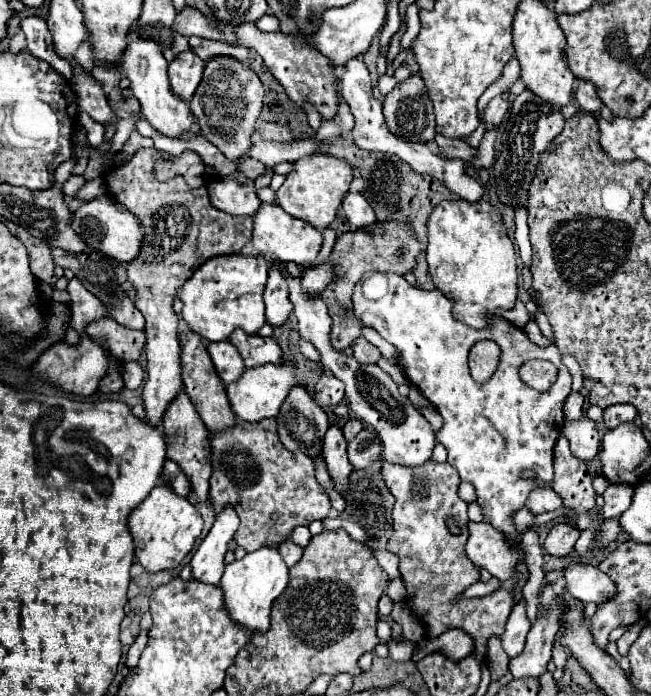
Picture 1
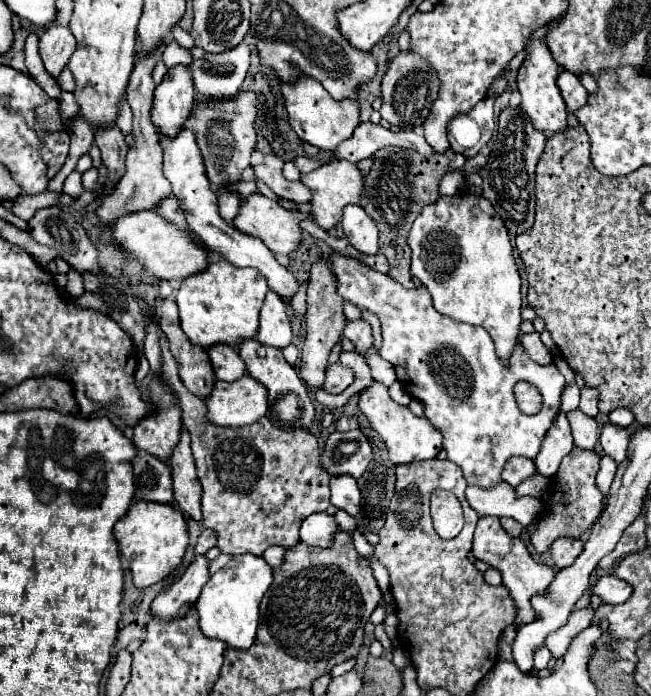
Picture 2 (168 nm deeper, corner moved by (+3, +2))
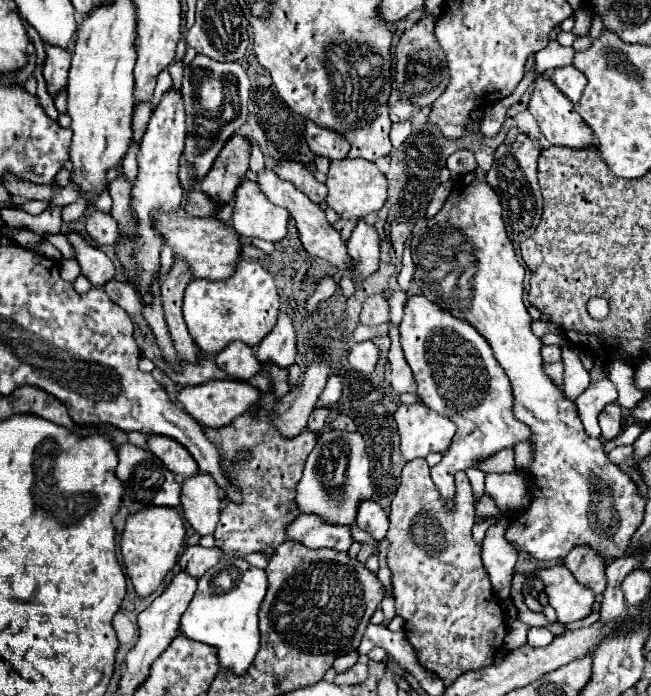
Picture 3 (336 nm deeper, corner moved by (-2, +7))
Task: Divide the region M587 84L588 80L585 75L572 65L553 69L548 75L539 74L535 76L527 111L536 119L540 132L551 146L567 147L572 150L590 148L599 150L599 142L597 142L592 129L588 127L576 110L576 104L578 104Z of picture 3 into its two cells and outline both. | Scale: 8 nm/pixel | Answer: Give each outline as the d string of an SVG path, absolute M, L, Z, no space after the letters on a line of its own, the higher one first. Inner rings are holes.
M568 65L553 69L551 73L548 73L548 76L549 82L556 86L557 90L560 90L569 102L578 104L580 96L588 84L588 80L585 75L581 74L581 71L576 70L572 65Z
M539 74L535 76L533 92L529 100L527 111L536 119L540 132L551 146L567 147L572 150L596 149L599 150L599 142L588 127L584 119L576 110L576 105L569 102L556 86L549 82L549 76Z

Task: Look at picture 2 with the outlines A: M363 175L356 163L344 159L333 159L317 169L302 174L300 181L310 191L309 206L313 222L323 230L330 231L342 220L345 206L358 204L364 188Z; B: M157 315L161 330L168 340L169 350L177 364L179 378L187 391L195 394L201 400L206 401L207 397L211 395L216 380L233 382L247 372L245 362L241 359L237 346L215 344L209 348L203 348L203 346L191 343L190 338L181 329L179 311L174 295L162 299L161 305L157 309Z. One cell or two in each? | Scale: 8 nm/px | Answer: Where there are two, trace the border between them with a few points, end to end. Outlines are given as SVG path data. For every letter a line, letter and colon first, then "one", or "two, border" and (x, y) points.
A: one
B: two, border (206, 348), (211, 364), (216, 379)

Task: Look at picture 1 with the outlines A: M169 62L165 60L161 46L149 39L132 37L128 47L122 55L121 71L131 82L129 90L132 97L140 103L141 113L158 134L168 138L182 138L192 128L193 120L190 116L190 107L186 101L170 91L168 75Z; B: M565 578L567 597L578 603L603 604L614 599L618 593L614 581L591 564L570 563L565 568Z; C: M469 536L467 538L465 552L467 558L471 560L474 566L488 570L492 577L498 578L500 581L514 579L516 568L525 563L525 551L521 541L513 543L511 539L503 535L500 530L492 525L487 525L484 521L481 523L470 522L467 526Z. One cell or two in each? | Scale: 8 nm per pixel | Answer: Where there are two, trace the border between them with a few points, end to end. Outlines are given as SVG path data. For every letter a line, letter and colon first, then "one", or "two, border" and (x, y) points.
A: one
B: one
C: one

